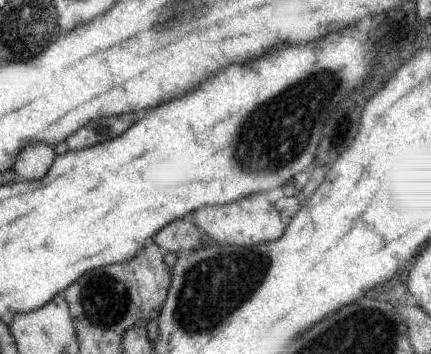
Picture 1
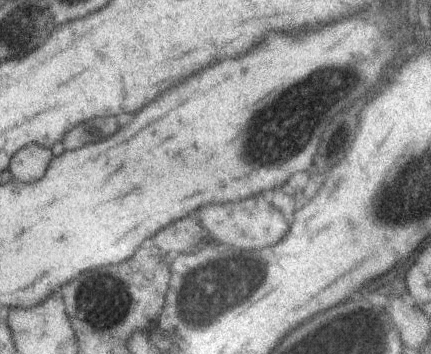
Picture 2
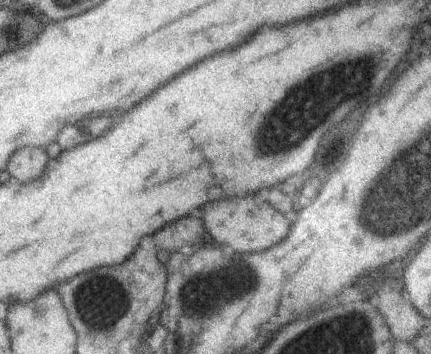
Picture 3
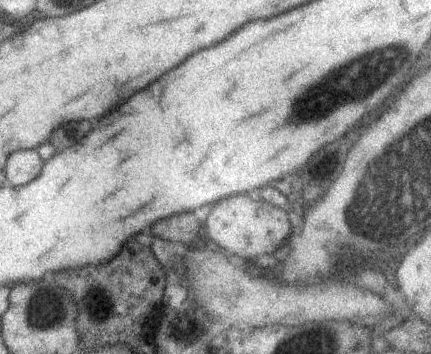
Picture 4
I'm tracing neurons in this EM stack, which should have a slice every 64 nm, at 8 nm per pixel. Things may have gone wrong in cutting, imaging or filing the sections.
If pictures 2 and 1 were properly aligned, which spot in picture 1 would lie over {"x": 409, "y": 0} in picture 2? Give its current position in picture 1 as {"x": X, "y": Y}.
{"x": 409, "y": 0}

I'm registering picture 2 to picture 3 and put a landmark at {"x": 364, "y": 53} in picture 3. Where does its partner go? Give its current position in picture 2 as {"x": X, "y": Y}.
{"x": 364, "y": 53}

